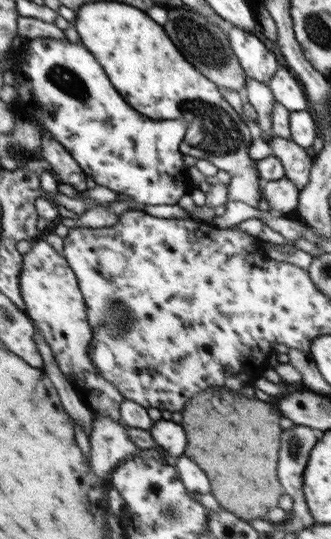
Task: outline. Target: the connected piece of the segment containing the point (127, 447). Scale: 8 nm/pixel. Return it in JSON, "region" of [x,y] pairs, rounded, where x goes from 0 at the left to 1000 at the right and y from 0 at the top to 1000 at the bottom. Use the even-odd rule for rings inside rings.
{"region":[[[278,759],[278,800],[272,800],[272,870],[329,891],[338,872],[350,865],[396,850],[417,831],[381,803],[381,792],[369,783],[344,781],[338,774],[308,763]]]}

